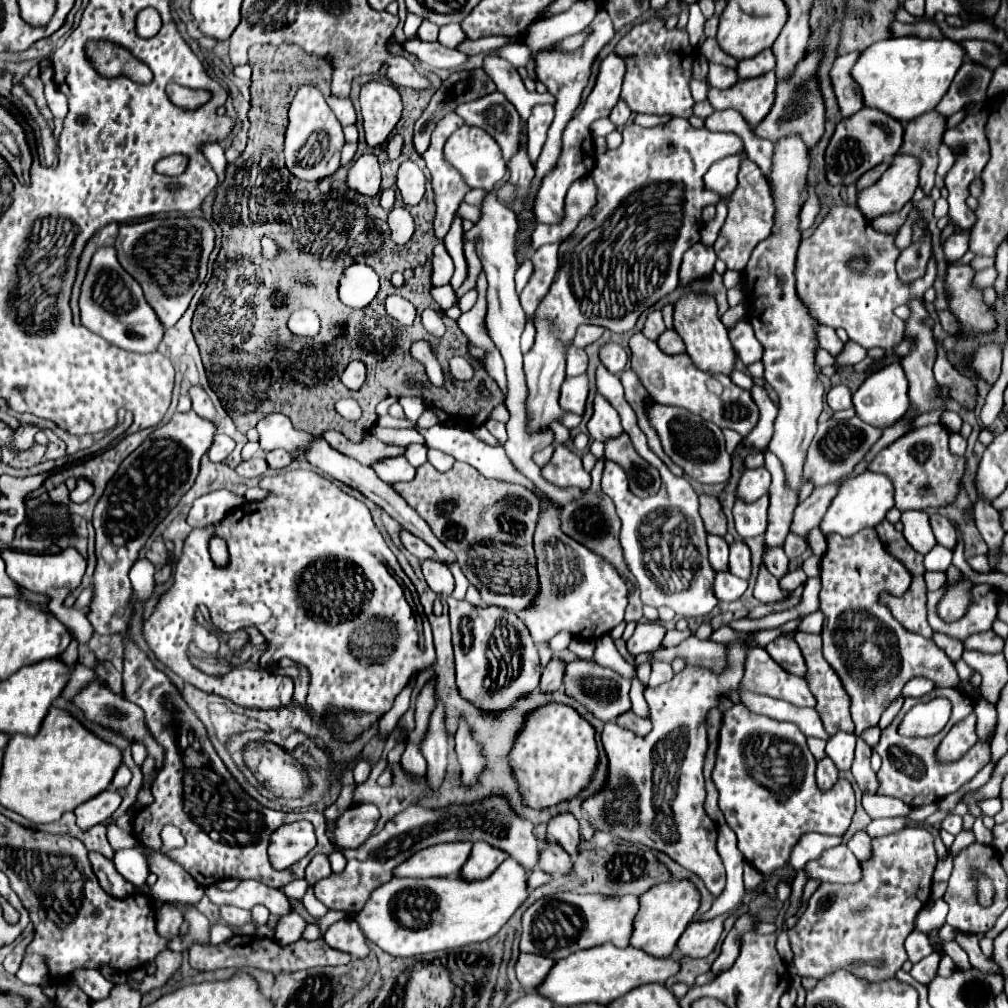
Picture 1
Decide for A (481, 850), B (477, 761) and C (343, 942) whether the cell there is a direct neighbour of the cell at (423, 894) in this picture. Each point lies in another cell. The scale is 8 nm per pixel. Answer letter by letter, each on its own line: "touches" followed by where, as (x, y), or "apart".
A: touches (485, 877)
B: apart
C: touches (360, 928)

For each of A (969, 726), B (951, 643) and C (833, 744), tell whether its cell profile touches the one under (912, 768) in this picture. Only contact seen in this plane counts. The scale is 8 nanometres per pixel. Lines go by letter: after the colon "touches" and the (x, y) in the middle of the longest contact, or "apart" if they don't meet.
A: touches (945, 735)
B: apart
C: apart

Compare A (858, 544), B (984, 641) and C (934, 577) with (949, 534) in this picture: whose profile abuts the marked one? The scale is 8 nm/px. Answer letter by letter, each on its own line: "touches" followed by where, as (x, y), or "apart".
A: apart
B: apart
C: apart

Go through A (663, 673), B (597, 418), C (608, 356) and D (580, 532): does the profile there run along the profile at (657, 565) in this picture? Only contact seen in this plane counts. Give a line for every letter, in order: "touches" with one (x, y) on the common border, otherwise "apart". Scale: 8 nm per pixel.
A: apart
B: touches (613, 408)
C: touches (608, 370)
D: touches (621, 545)

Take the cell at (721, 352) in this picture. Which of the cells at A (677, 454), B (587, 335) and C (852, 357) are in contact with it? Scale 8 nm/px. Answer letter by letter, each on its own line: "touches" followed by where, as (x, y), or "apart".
A: apart
B: apart
C: apart

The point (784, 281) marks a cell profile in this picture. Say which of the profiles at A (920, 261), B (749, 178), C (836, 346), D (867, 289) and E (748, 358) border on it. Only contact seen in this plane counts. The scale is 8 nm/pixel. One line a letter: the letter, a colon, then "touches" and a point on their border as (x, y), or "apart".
A: apart
B: touches (771, 225)
C: touches (816, 336)
D: touches (797, 289)
E: touches (755, 337)

